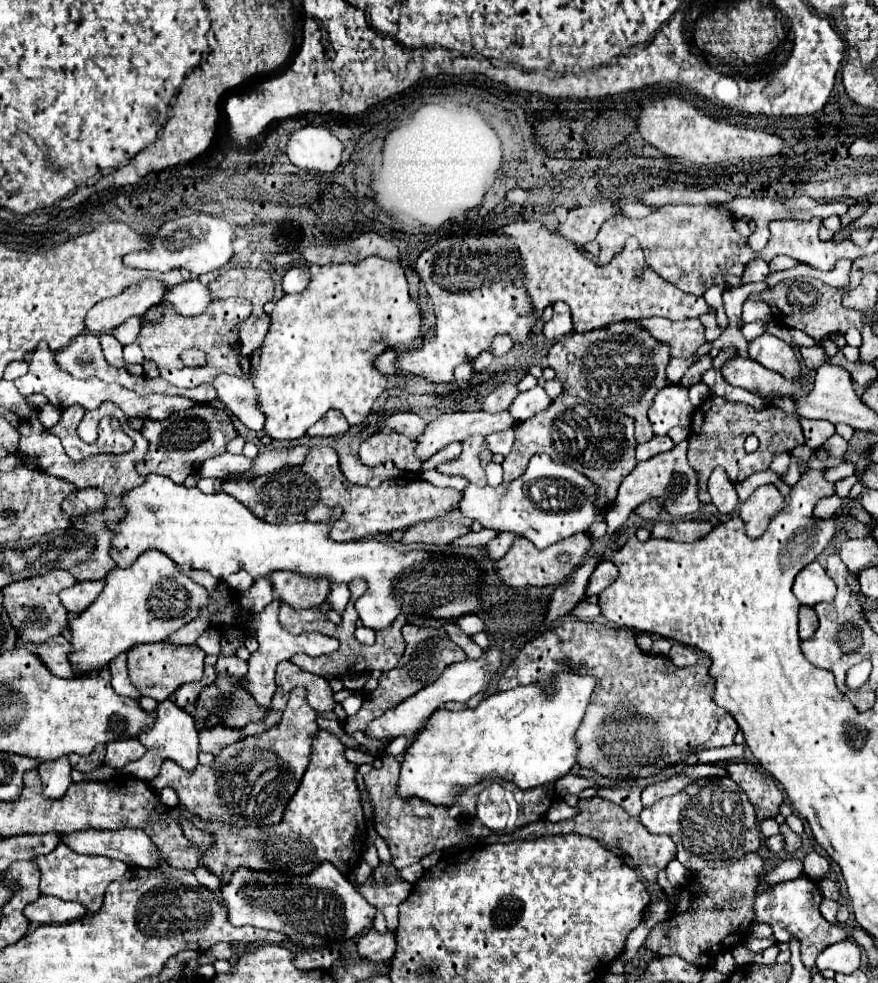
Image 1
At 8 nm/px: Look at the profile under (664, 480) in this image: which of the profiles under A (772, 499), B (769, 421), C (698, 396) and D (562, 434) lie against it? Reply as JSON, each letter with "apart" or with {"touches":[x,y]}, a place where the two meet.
{"A":"apart","B":{"touches":[695,471]},"C":"apart","D":{"touches":[619,486]}}

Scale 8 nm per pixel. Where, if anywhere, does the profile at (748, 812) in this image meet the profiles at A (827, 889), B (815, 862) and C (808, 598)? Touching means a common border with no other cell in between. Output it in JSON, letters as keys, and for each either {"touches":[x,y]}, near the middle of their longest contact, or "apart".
{"A":"apart","B":"apart","C":"apart"}

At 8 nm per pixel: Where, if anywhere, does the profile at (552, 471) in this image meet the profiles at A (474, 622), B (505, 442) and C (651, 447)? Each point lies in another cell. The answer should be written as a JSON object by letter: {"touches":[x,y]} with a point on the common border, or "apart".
{"A":"apart","B":"apart","C":"apart"}

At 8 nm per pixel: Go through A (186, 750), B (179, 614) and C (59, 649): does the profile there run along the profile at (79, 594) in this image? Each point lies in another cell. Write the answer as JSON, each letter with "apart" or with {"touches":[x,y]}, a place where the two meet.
{"A":"apart","B":{"touches":[91,602]},"C":"apart"}

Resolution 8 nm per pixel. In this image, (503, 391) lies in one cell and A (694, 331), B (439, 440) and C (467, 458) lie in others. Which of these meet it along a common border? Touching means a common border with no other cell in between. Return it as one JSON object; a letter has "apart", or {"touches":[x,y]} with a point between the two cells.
{"A":"apart","B":{"touches":[495,412]},"C":"apart"}

